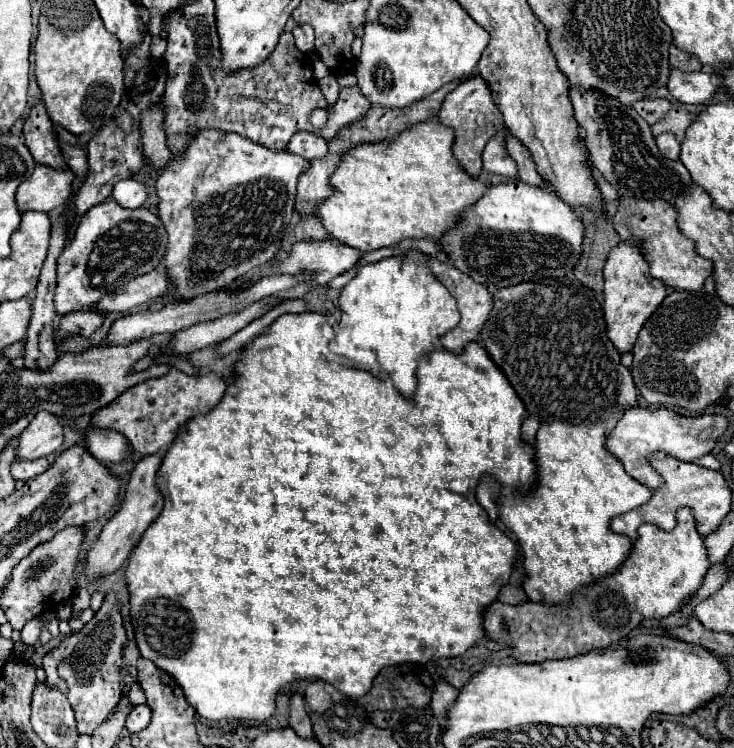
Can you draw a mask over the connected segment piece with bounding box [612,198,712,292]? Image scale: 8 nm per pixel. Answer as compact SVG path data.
M622 198L618 212L612 218L614 230L622 240L634 240L644 258L650 264L650 274L656 280L662 280L666 286L680 290L702 290L704 280L712 274L712 262L696 256L692 240L682 236L676 228L676 210L666 200L646 200L646 198Z

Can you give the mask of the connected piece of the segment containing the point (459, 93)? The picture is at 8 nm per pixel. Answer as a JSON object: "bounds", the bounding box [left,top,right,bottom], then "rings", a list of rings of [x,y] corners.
{"bounds":[438,78,504,178],"rings":[[[468,78],[464,82],[460,82],[442,102],[440,112],[438,112],[438,120],[440,124],[448,126],[454,130],[454,146],[452,152],[458,158],[460,166],[464,168],[464,172],[468,172],[470,176],[478,178],[482,174],[482,150],[486,146],[486,142],[504,128],[504,120],[500,116],[500,110],[496,108],[490,88],[488,84],[480,78]]]}

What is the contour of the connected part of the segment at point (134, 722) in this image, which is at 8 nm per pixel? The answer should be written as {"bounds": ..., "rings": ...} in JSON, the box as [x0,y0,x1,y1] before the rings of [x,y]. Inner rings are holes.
{"bounds":[126,704,152,732],"rings":[[[140,704],[140,706],[134,706],[132,712],[128,714],[128,720],[126,720],[126,730],[130,732],[138,732],[138,730],[144,730],[152,720],[152,710],[146,706],[146,704]]]}

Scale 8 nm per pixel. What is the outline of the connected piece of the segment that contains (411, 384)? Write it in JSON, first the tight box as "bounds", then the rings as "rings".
{"bounds":[330,250,460,398],"rings":[[[408,250],[408,254],[364,264],[356,272],[356,276],[340,290],[338,306],[340,306],[342,320],[340,320],[340,330],[336,338],[330,342],[330,350],[354,364],[360,364],[368,372],[372,368],[374,374],[388,376],[392,384],[400,390],[400,394],[408,398],[414,394],[414,388],[416,388],[414,374],[416,374],[416,364],[420,356],[434,350],[438,346],[438,336],[452,330],[460,322],[454,296],[430,272],[424,254],[414,250]]]}

